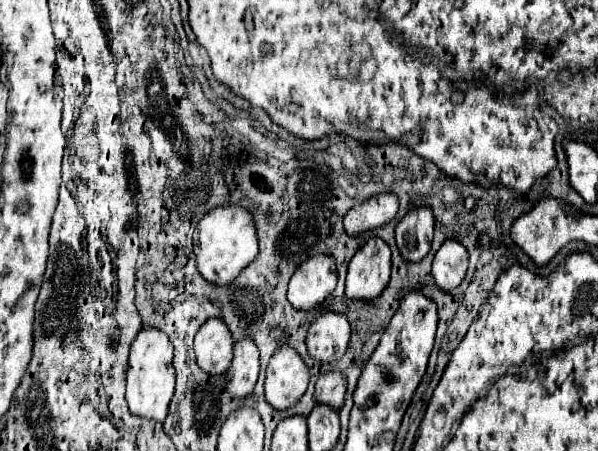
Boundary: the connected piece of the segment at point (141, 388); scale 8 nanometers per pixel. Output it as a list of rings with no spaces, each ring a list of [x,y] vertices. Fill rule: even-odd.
[[[141,328],[131,342],[129,364],[127,364],[127,404],[131,414],[149,420],[163,422],[175,388],[175,368],[173,368],[173,346],[169,336],[157,328]]]

